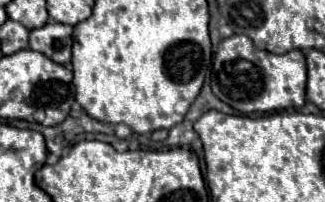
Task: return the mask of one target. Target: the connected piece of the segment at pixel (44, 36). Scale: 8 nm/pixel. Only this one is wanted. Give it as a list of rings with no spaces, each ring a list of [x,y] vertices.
[[[49,21],[39,29],[29,33],[29,47],[33,51],[43,53],[51,61],[59,65],[67,65],[71,61],[73,47],[73,27]]]

